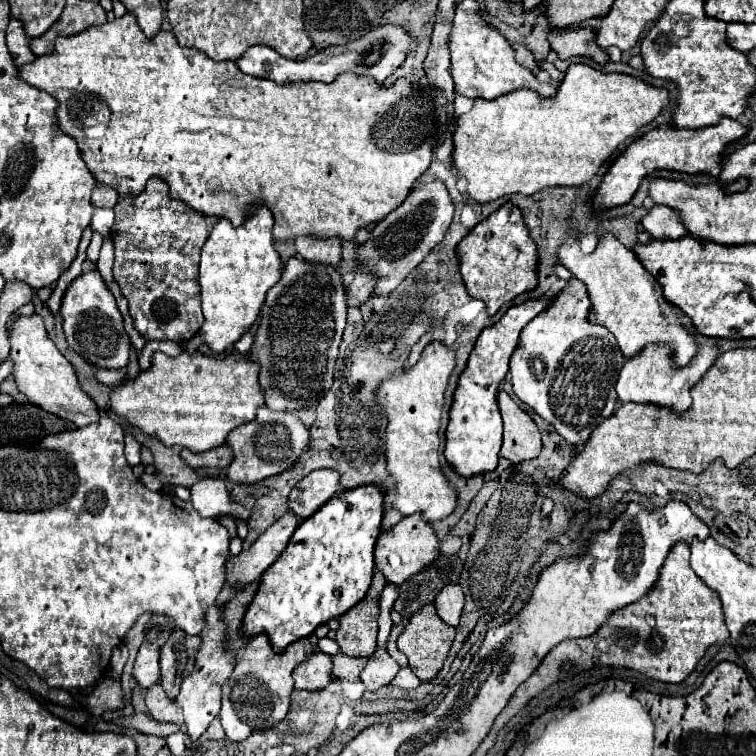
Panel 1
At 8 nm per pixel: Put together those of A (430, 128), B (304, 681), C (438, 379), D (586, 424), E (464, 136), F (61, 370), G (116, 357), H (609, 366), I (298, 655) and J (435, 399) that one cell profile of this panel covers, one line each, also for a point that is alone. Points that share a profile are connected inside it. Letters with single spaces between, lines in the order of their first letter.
A
B
C J
D H
E
F
G
I

